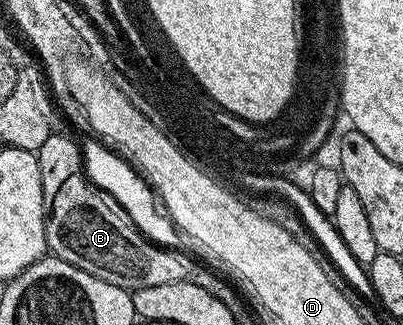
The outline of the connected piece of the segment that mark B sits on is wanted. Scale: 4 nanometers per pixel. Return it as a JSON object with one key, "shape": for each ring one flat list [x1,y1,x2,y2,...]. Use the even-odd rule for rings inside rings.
{"shape":[[53,134,36,153,42,170,44,229,48,252,60,260,102,278,119,288,135,290,146,286,166,286,166,282,189,279,194,267,191,255,176,248,160,247,136,228,123,211,88,178,82,148,68,136]]}

